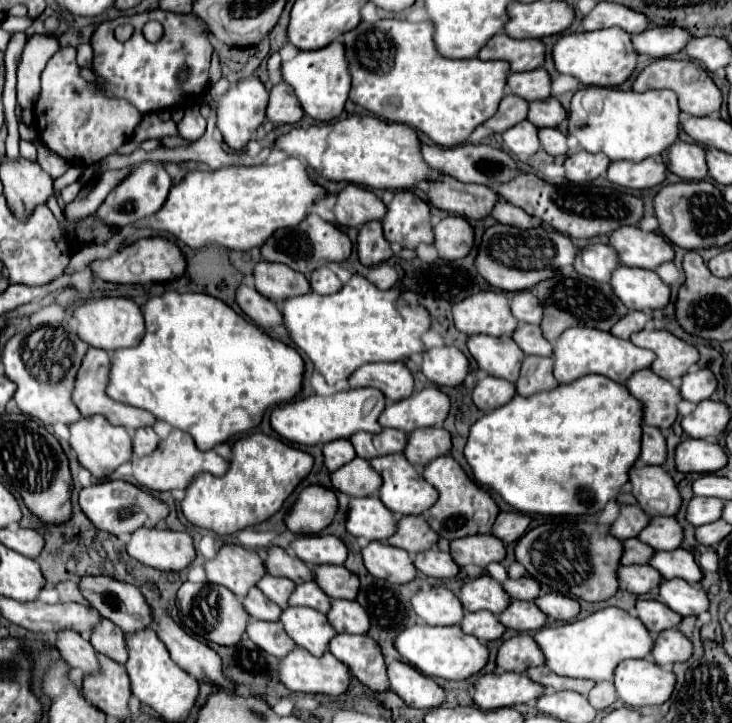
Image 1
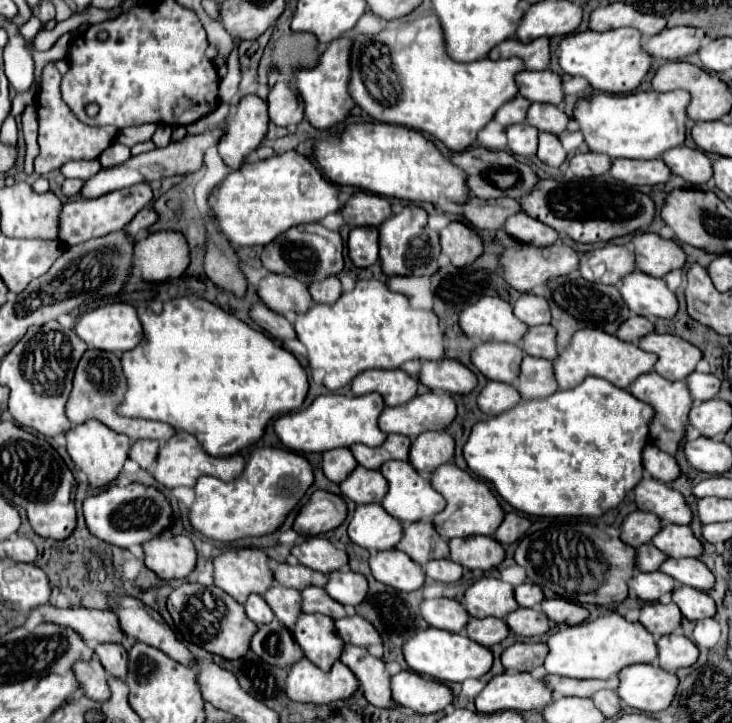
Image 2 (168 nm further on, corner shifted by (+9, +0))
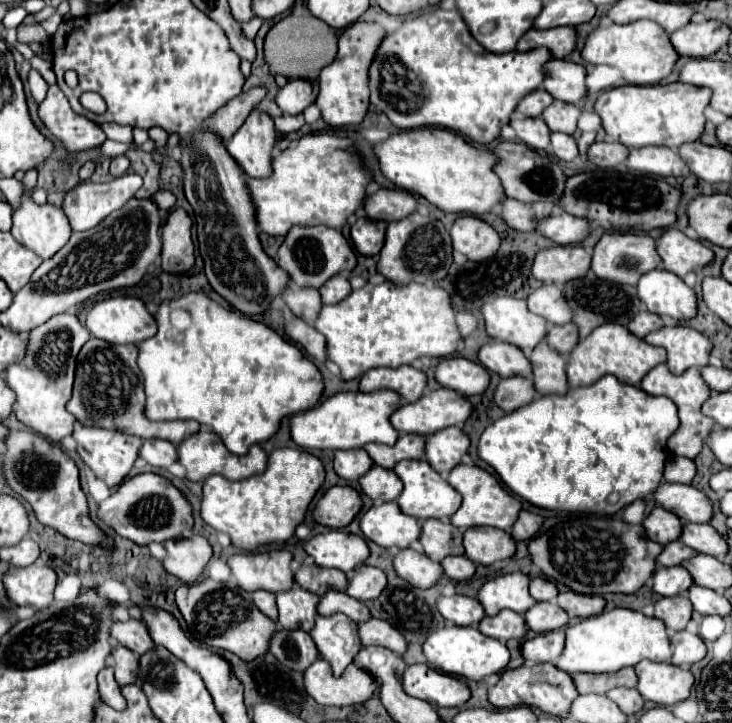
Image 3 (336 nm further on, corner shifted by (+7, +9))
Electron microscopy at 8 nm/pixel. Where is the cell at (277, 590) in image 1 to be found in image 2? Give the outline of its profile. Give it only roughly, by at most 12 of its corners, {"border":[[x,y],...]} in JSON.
{"border":[[275,583],[263,599],[293,629],[301,615],[301,591]]}

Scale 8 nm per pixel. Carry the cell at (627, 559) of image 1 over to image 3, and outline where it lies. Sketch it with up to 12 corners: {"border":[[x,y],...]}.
{"border":[[681,540],[663,546],[657,564],[677,566],[697,552]]}

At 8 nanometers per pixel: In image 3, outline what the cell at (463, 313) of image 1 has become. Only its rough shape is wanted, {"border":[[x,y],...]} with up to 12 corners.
{"border":[[499,296],[481,306],[491,338],[527,354],[547,332],[525,300]]}

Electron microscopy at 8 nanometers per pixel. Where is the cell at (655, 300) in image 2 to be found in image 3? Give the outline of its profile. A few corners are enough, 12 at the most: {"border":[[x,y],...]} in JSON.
{"border":[[655,268],[637,282],[653,314],[693,318],[697,298],[679,276]]}

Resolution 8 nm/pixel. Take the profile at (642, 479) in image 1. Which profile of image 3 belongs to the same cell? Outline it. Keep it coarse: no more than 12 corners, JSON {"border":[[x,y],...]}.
{"border":[[663,480],[661,508],[685,522],[709,522],[709,498],[689,484]]}

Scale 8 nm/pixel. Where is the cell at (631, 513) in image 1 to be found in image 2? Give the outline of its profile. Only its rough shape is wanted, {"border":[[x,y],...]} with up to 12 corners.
{"border":[[635,511],[625,517],[621,539],[631,547],[651,543],[661,519]]}

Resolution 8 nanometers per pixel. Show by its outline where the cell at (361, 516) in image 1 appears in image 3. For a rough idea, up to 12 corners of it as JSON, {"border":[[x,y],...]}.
{"border":[[397,502],[371,506],[359,520],[365,538],[383,548],[407,548],[419,520]]}

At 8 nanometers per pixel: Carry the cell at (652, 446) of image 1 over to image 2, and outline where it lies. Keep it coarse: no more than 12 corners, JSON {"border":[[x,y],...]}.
{"border":[[653,445],[643,451],[643,467],[661,483],[681,475],[675,457]]}

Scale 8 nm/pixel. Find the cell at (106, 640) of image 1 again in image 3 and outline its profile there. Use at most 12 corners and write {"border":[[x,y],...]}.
{"border":[[125,646],[113,648],[115,680],[125,686],[137,678],[139,656]]}

